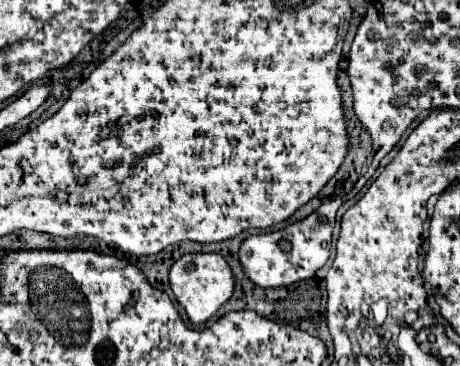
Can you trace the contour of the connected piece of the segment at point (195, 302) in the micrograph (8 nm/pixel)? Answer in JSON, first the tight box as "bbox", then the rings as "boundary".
{"bbox":[169,254,233,324],"boundary":[[[185,254],[169,272],[169,284],[177,302],[185,308],[193,324],[205,324],[233,294],[233,272],[219,254]]]}

